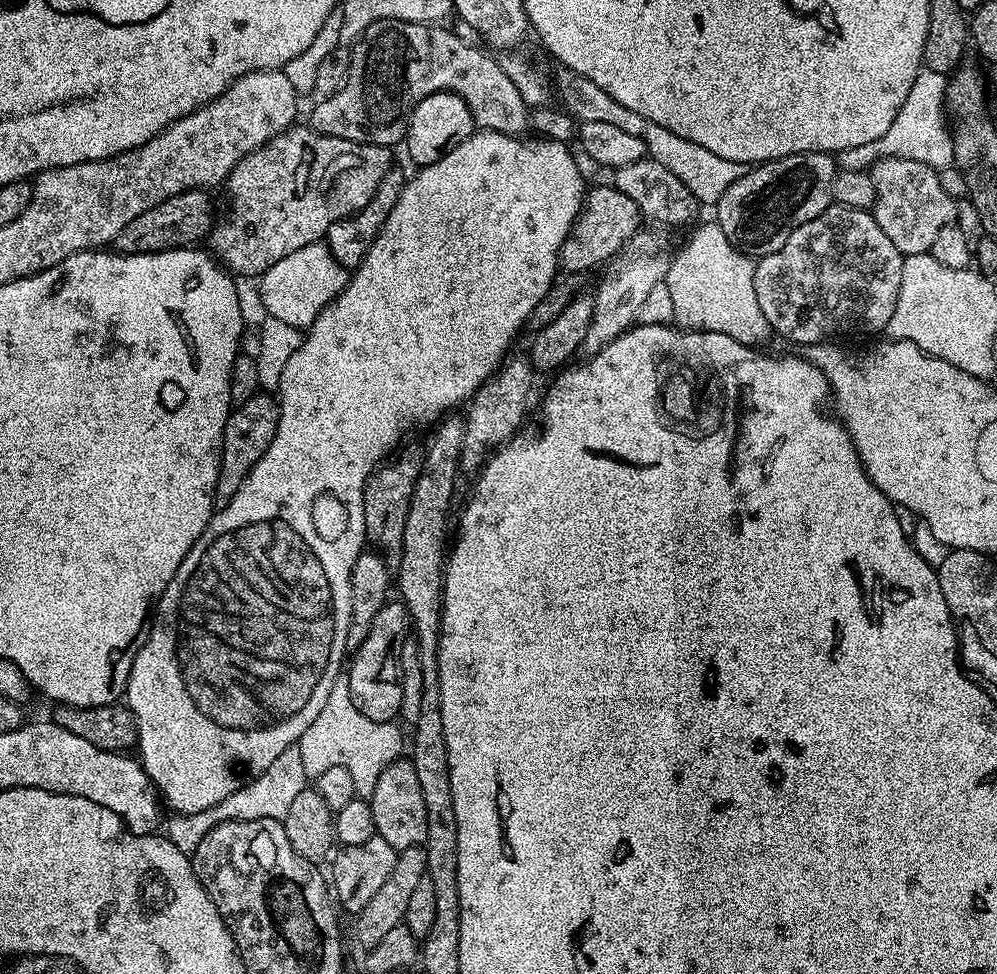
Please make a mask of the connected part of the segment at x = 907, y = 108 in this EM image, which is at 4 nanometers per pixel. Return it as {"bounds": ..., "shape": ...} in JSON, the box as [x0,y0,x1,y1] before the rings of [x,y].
{"bounds":[835,67,955,174],"shape":[[[921,67],[918,78],[914,78],[914,86],[910,86],[910,94],[907,96],[906,102],[902,102],[902,110],[898,110],[898,118],[894,118],[894,122],[890,122],[890,130],[886,130],[886,134],[882,134],[882,138],[878,138],[874,142],[866,142],[866,146],[843,148],[835,153],[837,169],[844,171],[845,168],[849,174],[855,174],[871,169],[872,165],[883,156],[926,162],[926,166],[937,170],[953,167],[955,147],[952,144],[950,120],[946,115],[945,91],[945,73]]]}

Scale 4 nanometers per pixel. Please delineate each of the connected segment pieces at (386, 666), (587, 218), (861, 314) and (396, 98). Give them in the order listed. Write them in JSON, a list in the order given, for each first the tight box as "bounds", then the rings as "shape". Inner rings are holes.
[{"bounds":[346,598,410,722],"shape":[[[398,598],[389,599],[378,610],[370,631],[362,638],[362,646],[351,653],[346,668],[350,698],[366,718],[374,722],[392,722],[400,715],[402,706],[402,682],[400,681],[400,655],[402,642],[409,639],[410,625],[406,606]],[[352,664],[352,665],[351,665]]]},{"bounds":[560,183,642,274],"shape":[[[611,183],[600,184],[597,188],[589,187],[585,191],[584,204],[580,207],[576,221],[566,234],[566,242],[562,242],[560,247],[560,268],[565,273],[587,274],[599,264],[607,265],[623,249],[626,241],[641,231],[641,228],[642,217],[634,198],[626,198],[626,194],[622,194],[622,190]]]},{"bounds":[754,202,904,346],"shape":[[[833,202],[826,210],[822,210],[822,214],[818,214],[818,218],[810,218],[810,222],[798,226],[798,230],[794,230],[790,234],[790,238],[786,238],[786,246],[782,246],[782,250],[759,257],[755,261],[755,265],[754,294],[758,294],[758,306],[762,306],[762,314],[766,314],[766,322],[772,327],[773,333],[777,337],[780,335],[782,339],[789,340],[792,344],[811,346],[831,341],[833,338],[840,338],[836,336],[852,336],[855,332],[861,332],[864,336],[870,335],[871,332],[883,333],[888,327],[890,318],[894,314],[894,306],[898,302],[898,286],[902,286],[904,257],[894,246],[894,242],[890,242],[890,238],[886,238],[886,230],[882,230],[882,226],[878,226],[871,211],[853,208],[848,202],[844,202],[844,204]]]},{"bounds":[310,20,530,146],"shape":[[[379,20],[370,25],[351,45],[352,61],[346,82],[330,98],[316,100],[312,108],[310,127],[323,136],[346,138],[359,144],[386,144],[396,146],[408,134],[408,123],[418,106],[430,94],[452,92],[460,96],[472,111],[472,123],[485,132],[501,132],[520,136],[530,128],[530,106],[518,94],[518,86],[510,82],[503,63],[492,56],[483,56],[475,43],[456,36],[448,26],[415,24],[401,20]]]}]

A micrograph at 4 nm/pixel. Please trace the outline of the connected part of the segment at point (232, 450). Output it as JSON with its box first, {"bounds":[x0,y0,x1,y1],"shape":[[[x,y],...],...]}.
{"bounds":[214,394,280,509],"shape":[[[257,394],[240,407],[233,407],[228,413],[228,421],[224,427],[224,445],[220,451],[220,473],[216,479],[214,504],[217,509],[225,508],[238,494],[238,486],[250,474],[250,470],[266,454],[270,442],[274,442],[274,434],[278,430],[280,405],[271,395]]]}

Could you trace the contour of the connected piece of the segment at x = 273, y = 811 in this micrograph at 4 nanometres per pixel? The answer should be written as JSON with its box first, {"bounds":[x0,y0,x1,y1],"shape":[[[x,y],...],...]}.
{"bounds":[166,744,308,854],"shape":[[[296,744],[292,745],[282,750],[265,771],[245,781],[234,794],[218,802],[217,806],[212,806],[210,810],[200,810],[197,814],[171,815],[166,838],[172,841],[178,850],[190,854],[214,826],[224,821],[253,821],[257,818],[283,821],[287,811],[290,810],[291,803],[298,798],[298,794],[307,787],[307,784],[308,777],[302,765],[300,747]]]}

